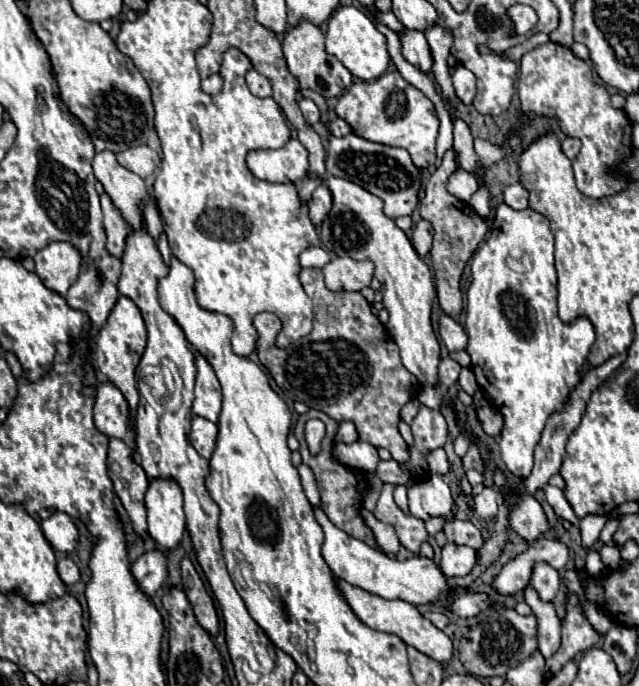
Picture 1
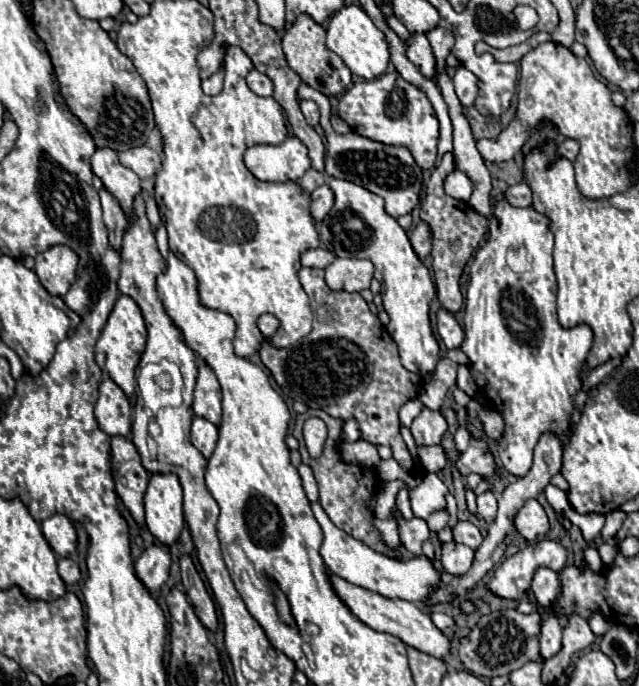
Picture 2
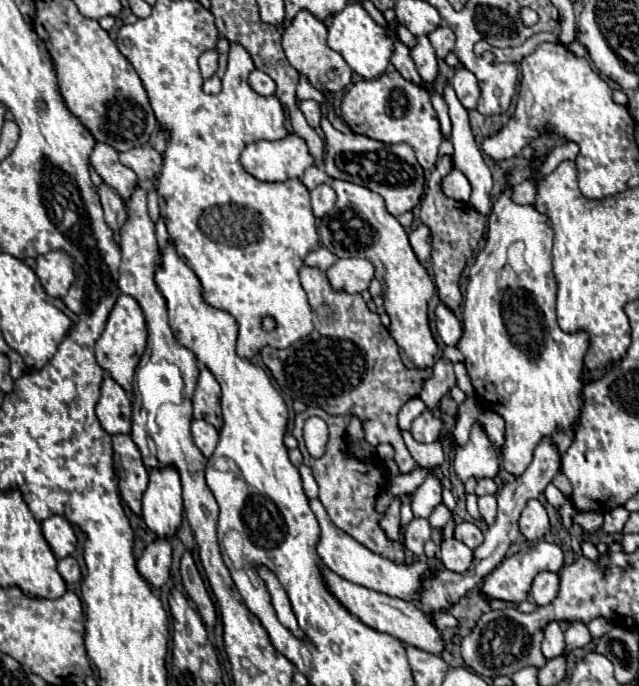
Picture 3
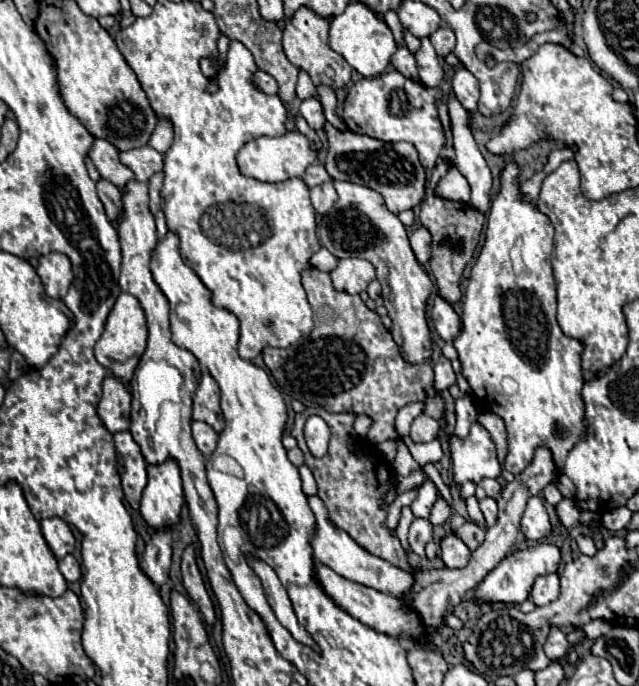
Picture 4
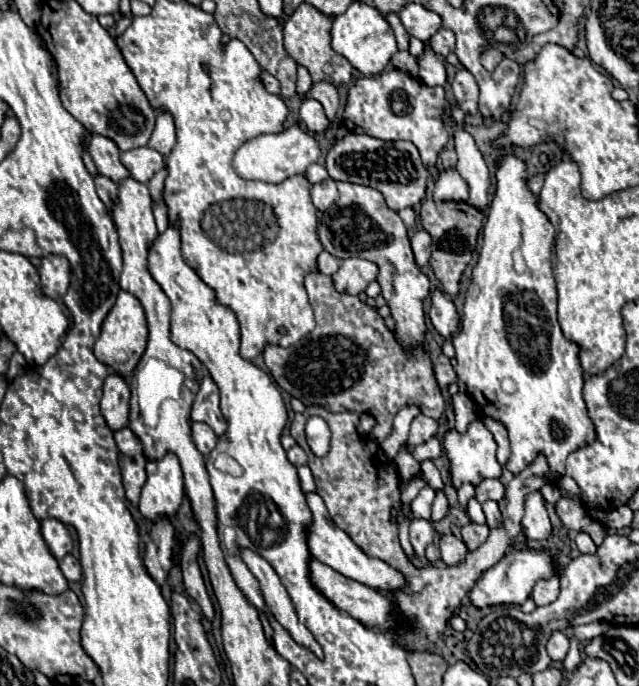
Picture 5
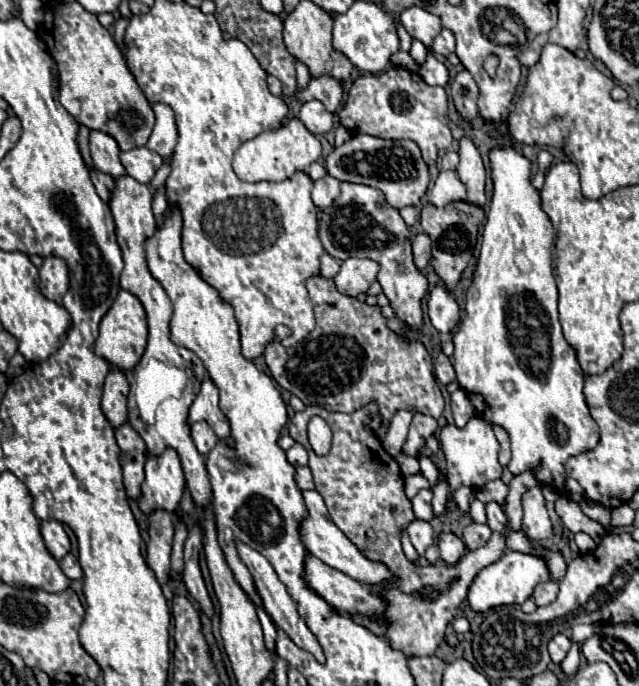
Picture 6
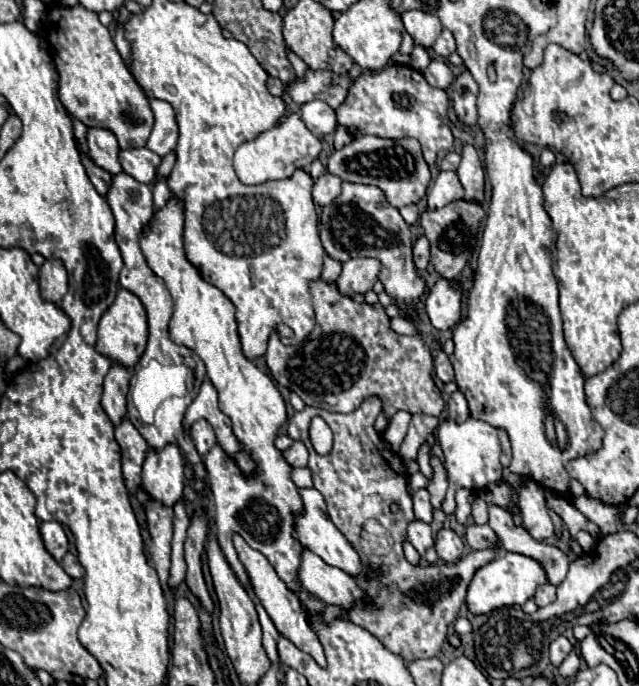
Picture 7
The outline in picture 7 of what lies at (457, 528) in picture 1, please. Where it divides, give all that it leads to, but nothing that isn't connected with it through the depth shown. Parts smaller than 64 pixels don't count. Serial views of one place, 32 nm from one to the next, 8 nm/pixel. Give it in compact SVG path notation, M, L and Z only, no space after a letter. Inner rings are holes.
M472 524L472 526L466 526L466 542L470 544L472 550L480 550L480 548L488 548L492 542L494 542L496 534L490 526L478 526L478 524Z

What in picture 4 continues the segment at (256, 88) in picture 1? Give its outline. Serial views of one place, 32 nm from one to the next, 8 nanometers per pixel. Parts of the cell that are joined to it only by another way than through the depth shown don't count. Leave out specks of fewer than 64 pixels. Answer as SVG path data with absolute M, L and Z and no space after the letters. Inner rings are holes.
M262 70L254 72L252 82L254 82L254 86L256 86L260 92L264 92L264 94L276 94L276 90L278 90L276 80L274 80L272 76L268 76L266 72L262 72Z

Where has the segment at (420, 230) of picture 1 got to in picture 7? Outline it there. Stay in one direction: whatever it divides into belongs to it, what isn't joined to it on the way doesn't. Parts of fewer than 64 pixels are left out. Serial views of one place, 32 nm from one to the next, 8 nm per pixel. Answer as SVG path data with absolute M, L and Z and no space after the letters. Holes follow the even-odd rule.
M418 236L414 240L414 264L418 270L424 270L430 262L430 242L426 236Z

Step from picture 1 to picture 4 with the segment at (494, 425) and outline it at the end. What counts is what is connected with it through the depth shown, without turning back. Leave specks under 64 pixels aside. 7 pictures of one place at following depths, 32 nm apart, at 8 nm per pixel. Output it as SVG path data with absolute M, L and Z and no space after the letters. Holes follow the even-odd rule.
M482 412L478 416L478 422L490 432L496 448L498 448L498 460L504 462L504 456L506 456L506 428L504 428L504 422L492 414L492 412Z

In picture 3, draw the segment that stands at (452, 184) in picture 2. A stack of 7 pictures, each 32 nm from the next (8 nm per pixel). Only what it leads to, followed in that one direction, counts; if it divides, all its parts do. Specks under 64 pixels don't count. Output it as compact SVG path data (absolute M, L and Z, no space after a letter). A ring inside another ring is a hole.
M456 168L444 178L442 190L444 190L446 196L450 196L454 200L460 200L460 202L468 202L470 200L470 192L472 192L468 178Z

